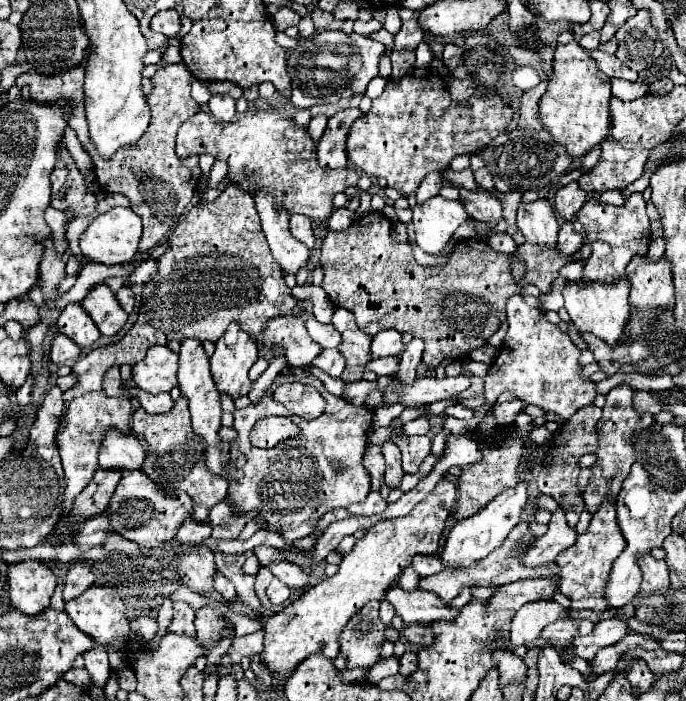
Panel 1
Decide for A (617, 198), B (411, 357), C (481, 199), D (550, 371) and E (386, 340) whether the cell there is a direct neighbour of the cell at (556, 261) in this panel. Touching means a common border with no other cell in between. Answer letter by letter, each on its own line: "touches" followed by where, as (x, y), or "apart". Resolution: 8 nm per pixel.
A: apart
B: touches (424, 346)
C: apart
D: touches (506, 304)
E: touches (389, 328)

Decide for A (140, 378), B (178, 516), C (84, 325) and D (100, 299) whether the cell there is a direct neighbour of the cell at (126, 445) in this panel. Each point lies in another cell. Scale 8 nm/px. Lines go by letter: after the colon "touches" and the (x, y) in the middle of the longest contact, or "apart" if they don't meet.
A: apart
B: touches (132, 471)
C: apart
D: apart

